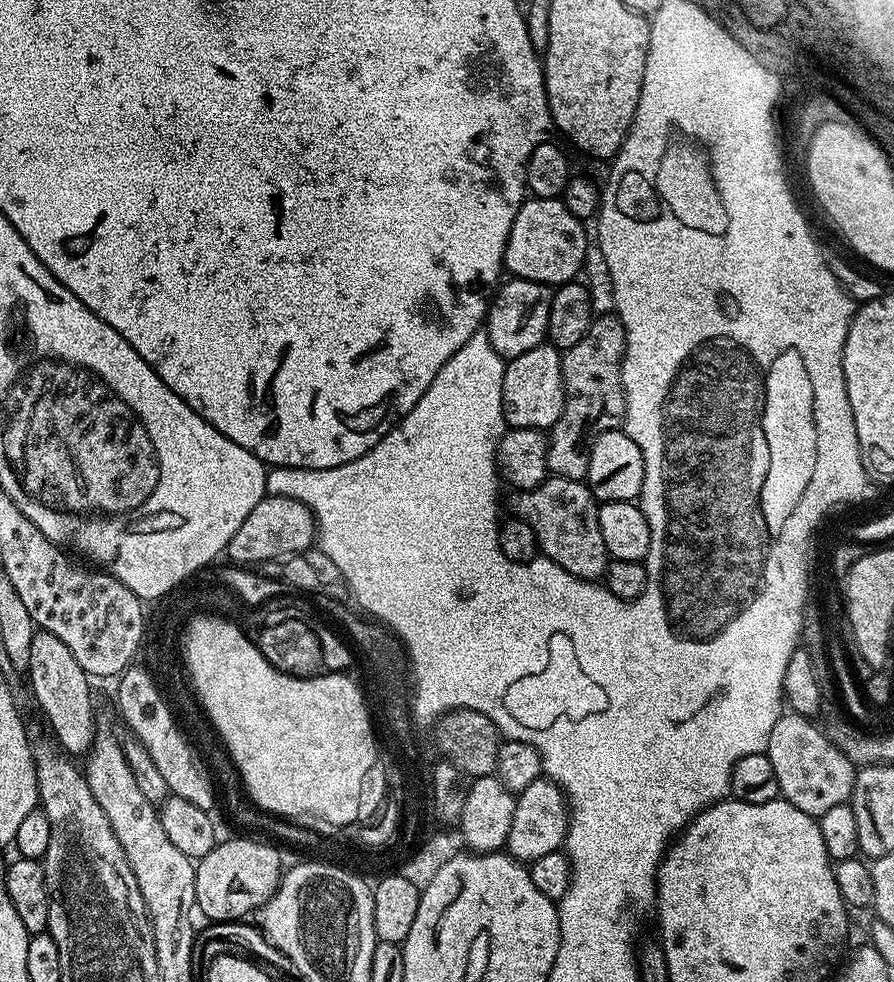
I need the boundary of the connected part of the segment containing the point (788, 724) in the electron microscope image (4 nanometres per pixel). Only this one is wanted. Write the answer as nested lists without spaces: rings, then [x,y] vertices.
[[[794,711],[780,715],[778,722],[774,722],[774,730],[770,730],[766,755],[774,762],[780,796],[798,806],[798,810],[818,818],[834,806],[849,803],[858,768],[829,733],[827,736],[812,724],[815,723],[809,717]]]

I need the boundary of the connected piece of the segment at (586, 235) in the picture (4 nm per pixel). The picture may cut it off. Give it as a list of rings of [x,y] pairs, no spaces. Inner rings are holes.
[[[525,199],[520,205],[518,214],[514,218],[514,226],[510,226],[510,234],[504,251],[504,268],[512,271],[511,275],[518,280],[529,280],[549,286],[571,284],[577,279],[580,267],[588,256],[588,244],[590,248],[590,232],[586,229],[585,221],[574,218],[570,210],[566,210],[563,199],[538,200]]]

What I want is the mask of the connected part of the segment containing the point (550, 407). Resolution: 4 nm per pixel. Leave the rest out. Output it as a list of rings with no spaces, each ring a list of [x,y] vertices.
[[[550,343],[534,346],[534,350],[526,350],[526,354],[518,354],[518,358],[507,361],[502,378],[502,410],[504,422],[508,428],[538,428],[551,430],[558,422],[564,409],[564,361],[561,349]]]

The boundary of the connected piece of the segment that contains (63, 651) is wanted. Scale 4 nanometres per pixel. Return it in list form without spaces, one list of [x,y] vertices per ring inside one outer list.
[[[37,630],[30,646],[26,680],[30,685],[31,699],[36,699],[41,714],[48,719],[48,724],[52,727],[51,735],[55,743],[69,757],[87,757],[92,751],[92,743],[96,740],[98,721],[96,712],[92,709],[92,688],[88,685],[90,677],[82,670],[82,666],[78,666],[78,658],[74,658],[70,649],[59,638],[54,638],[54,634]]]

